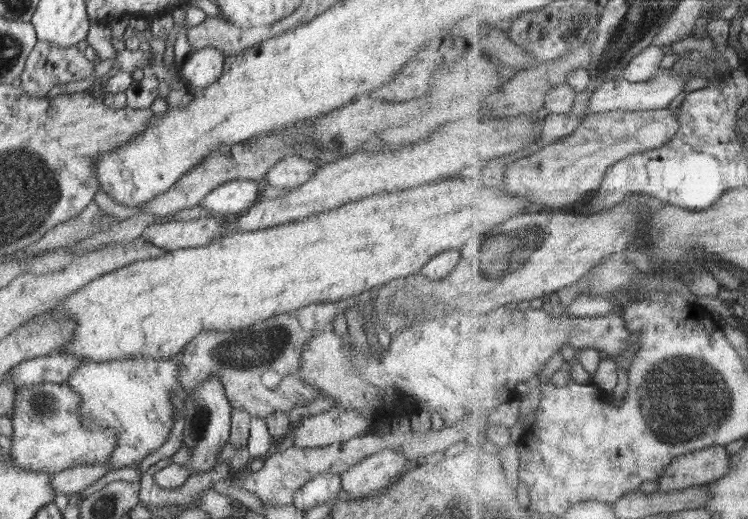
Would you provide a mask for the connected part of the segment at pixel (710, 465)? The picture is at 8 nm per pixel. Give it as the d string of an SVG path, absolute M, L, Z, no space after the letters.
M724 445L682 455L667 468L667 474L658 480L659 490L684 490L713 483L731 471L732 461L732 454Z

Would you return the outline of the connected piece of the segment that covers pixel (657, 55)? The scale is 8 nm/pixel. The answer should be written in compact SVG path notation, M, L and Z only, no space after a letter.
M657 45L650 46L642 54L636 56L624 72L623 78L638 83L655 79L661 72L660 66L664 58L666 58L664 48Z

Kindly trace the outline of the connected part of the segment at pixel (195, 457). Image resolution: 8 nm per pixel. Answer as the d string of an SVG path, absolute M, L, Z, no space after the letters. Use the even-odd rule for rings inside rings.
M216 375L204 379L185 396L183 403L185 404L183 445L192 450L192 460L180 465L186 467L191 473L196 472L197 475L201 475L216 464L220 464L217 463L216 455L229 440L233 408L225 395L223 382Z

